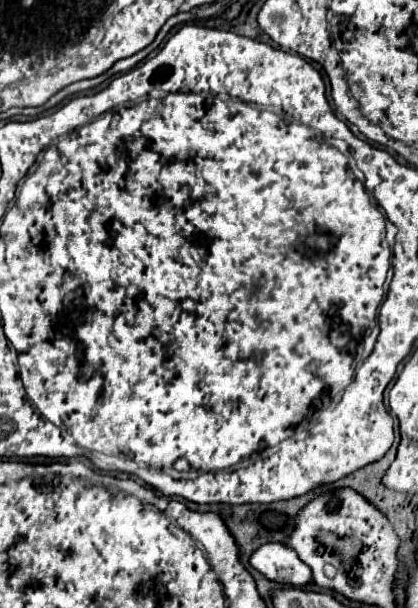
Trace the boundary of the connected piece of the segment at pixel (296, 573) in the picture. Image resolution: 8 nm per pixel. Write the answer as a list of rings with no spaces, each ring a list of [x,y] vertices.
[[[264,544],[252,554],[250,564],[268,580],[278,584],[302,588],[312,582],[310,566],[304,564],[290,546],[284,544]]]

